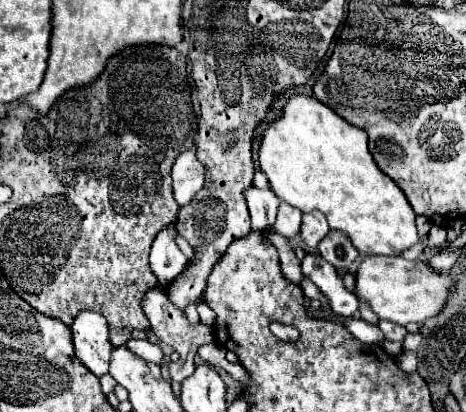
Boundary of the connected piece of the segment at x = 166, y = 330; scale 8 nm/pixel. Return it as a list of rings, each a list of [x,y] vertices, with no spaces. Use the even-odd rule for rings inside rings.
[[[156,286],[154,290],[146,292],[146,298],[142,300],[142,310],[146,312],[148,320],[150,320],[150,330],[160,338],[160,342],[172,346],[178,354],[180,354],[180,362],[174,362],[168,366],[170,370],[170,378],[174,380],[171,387],[174,390],[174,396],[180,396],[180,384],[176,382],[184,382],[192,372],[194,372],[194,366],[192,366],[192,358],[196,356],[196,350],[208,342],[214,342],[216,336],[212,334],[212,328],[210,326],[204,326],[204,324],[190,324],[186,314],[182,310],[178,310],[174,306],[174,302],[170,300],[170,296],[166,294],[166,288],[162,286]]]

